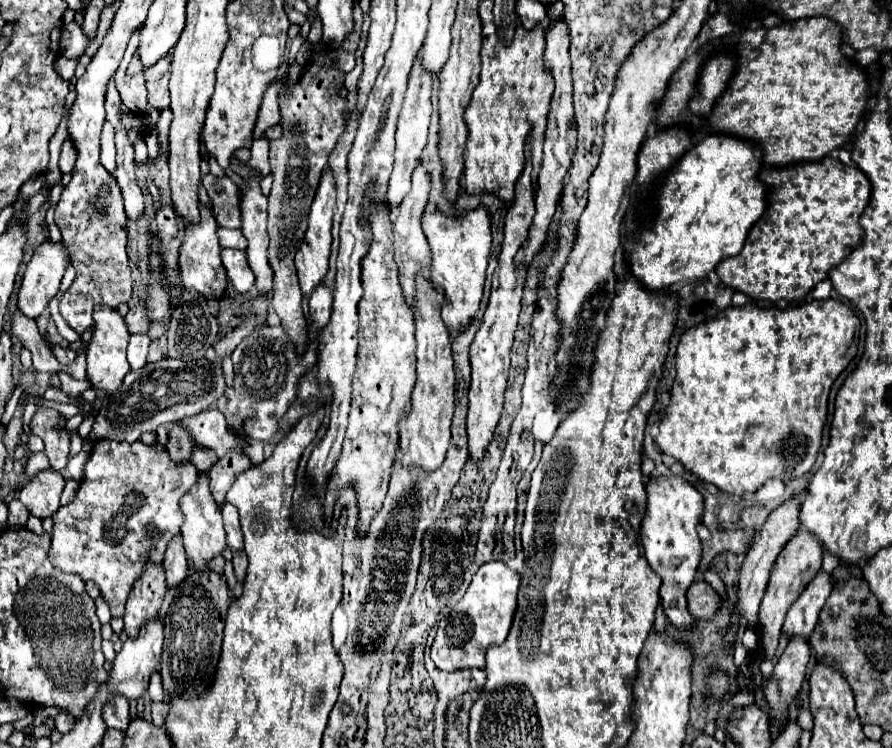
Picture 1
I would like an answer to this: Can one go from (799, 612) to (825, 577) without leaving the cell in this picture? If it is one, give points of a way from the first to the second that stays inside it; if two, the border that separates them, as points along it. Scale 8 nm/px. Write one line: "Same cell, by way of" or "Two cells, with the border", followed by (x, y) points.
Same cell, by way of (796, 611)

